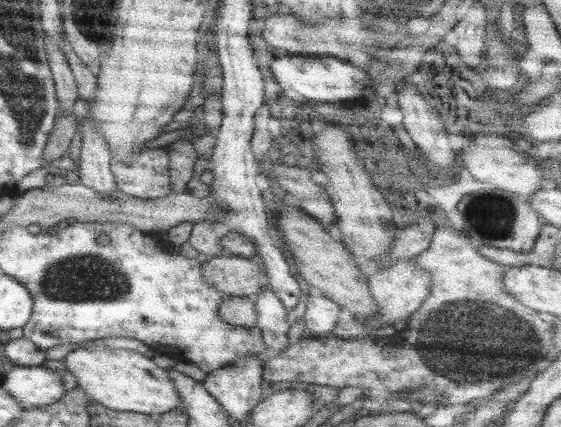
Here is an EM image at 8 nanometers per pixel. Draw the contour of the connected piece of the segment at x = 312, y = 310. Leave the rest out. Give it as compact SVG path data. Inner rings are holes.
M307 294L305 315L306 326L316 338L322 338L332 333L338 324L341 306L325 296L312 296Z

